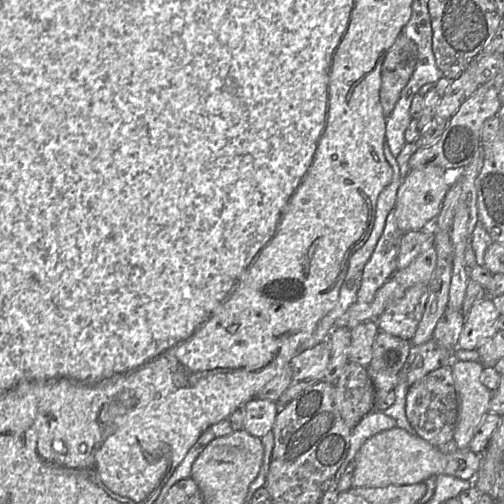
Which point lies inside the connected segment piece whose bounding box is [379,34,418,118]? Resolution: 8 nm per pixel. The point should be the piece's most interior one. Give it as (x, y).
(398, 65)

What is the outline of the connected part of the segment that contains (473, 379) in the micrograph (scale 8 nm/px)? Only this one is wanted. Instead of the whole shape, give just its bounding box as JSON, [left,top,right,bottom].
[452,360,492,450]

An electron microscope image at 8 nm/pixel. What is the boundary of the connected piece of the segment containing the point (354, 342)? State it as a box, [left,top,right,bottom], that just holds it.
[349,320,380,367]

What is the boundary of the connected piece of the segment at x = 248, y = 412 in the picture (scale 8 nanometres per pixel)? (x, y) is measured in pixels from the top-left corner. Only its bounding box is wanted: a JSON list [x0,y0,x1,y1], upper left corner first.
[244,398,278,437]

